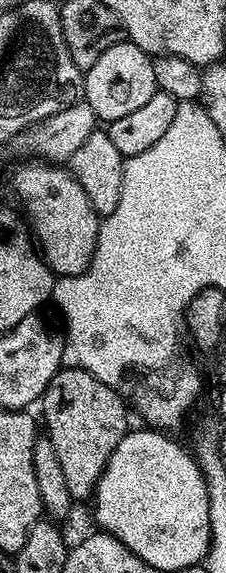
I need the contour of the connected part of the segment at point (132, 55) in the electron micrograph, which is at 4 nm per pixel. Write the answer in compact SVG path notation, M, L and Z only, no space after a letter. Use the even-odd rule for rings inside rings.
M129 41L104 49L96 65L84 72L84 101L93 109L95 116L103 121L125 117L135 109L148 105L157 90L154 59Z

